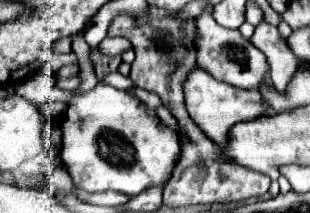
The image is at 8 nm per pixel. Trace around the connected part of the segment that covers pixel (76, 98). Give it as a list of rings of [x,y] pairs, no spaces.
[[[34,75],[20,83],[16,83],[16,93],[26,97],[34,103],[64,103],[66,113],[60,123],[62,127],[62,163],[66,165],[66,171],[70,173],[74,187],[86,189],[86,191],[118,191],[128,197],[134,197],[142,193],[148,187],[164,187],[166,181],[172,177],[172,169],[178,163],[180,155],[180,141],[178,133],[170,127],[166,127],[152,111],[146,109],[144,103],[140,103],[136,97],[128,95],[126,91],[114,89],[106,83],[98,83],[88,93],[76,93],[66,91],[56,85],[56,75]]]

